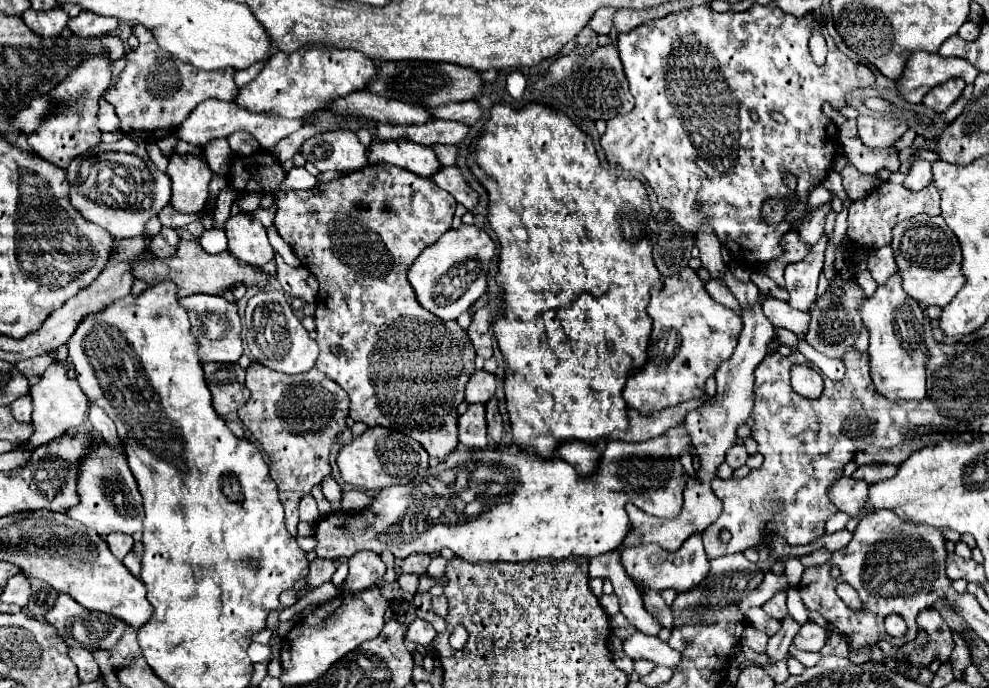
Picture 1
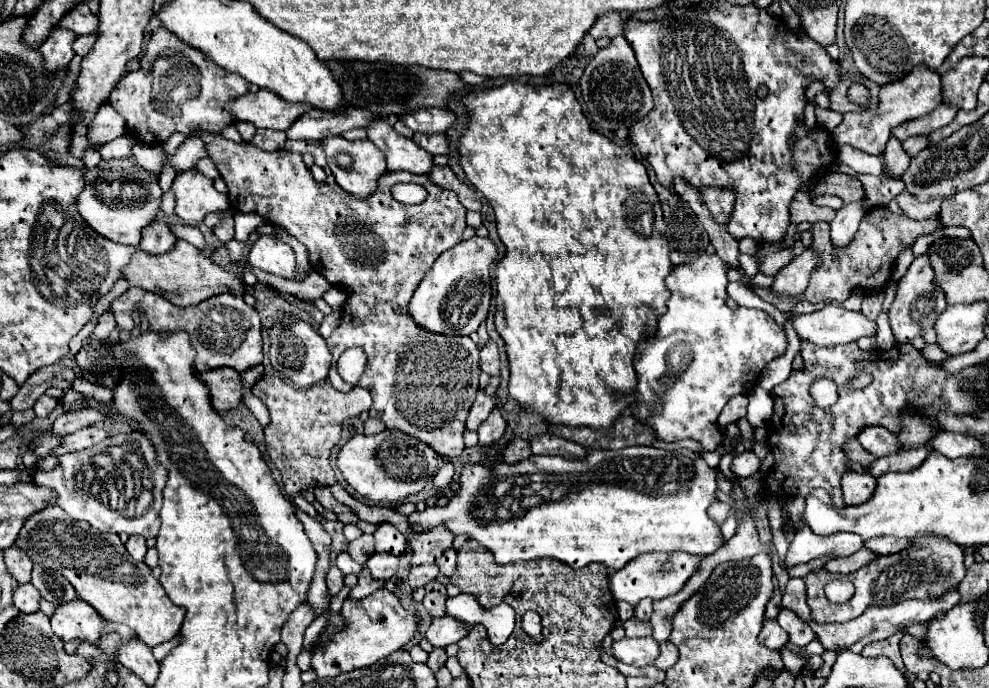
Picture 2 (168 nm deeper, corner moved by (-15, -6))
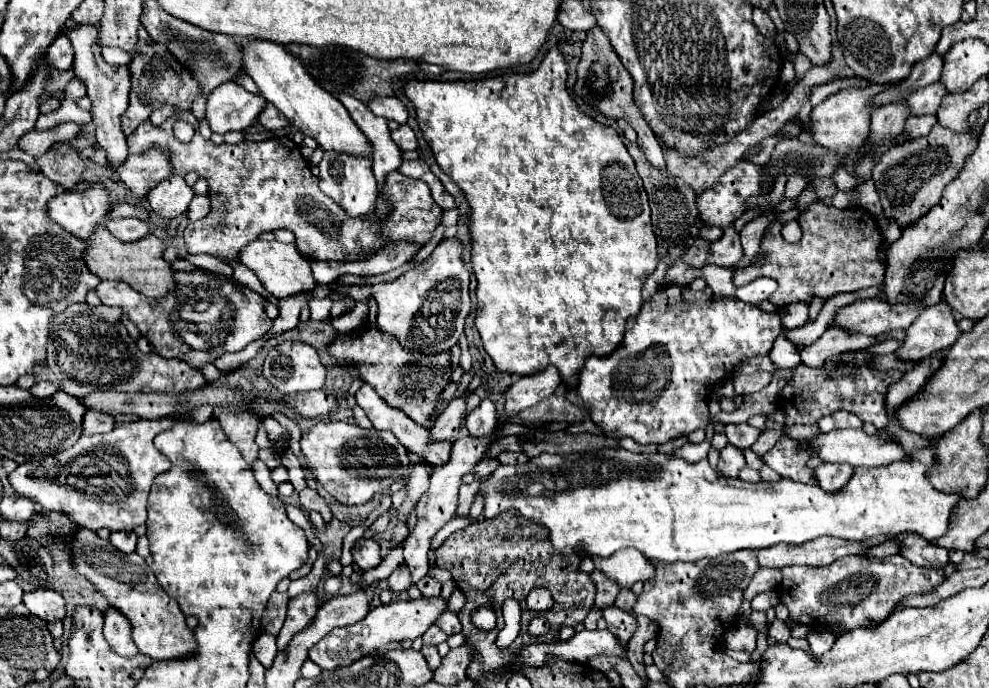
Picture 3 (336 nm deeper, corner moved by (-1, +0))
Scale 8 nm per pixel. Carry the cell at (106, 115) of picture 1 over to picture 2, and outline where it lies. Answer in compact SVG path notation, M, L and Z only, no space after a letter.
M109 103L100 106L100 110L96 112L96 116L92 118L92 120L96 120L96 124L94 124L94 128L88 132L88 142L90 142L90 146L100 146L100 144L96 144L96 142L102 142L102 144L106 144L115 138L124 135L124 120L122 120L122 116L116 112Z

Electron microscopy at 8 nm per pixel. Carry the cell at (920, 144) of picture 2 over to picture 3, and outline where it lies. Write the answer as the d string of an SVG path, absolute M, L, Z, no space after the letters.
M912 116L906 120L906 134L912 134L912 138L930 134L930 128L936 124L936 116Z

